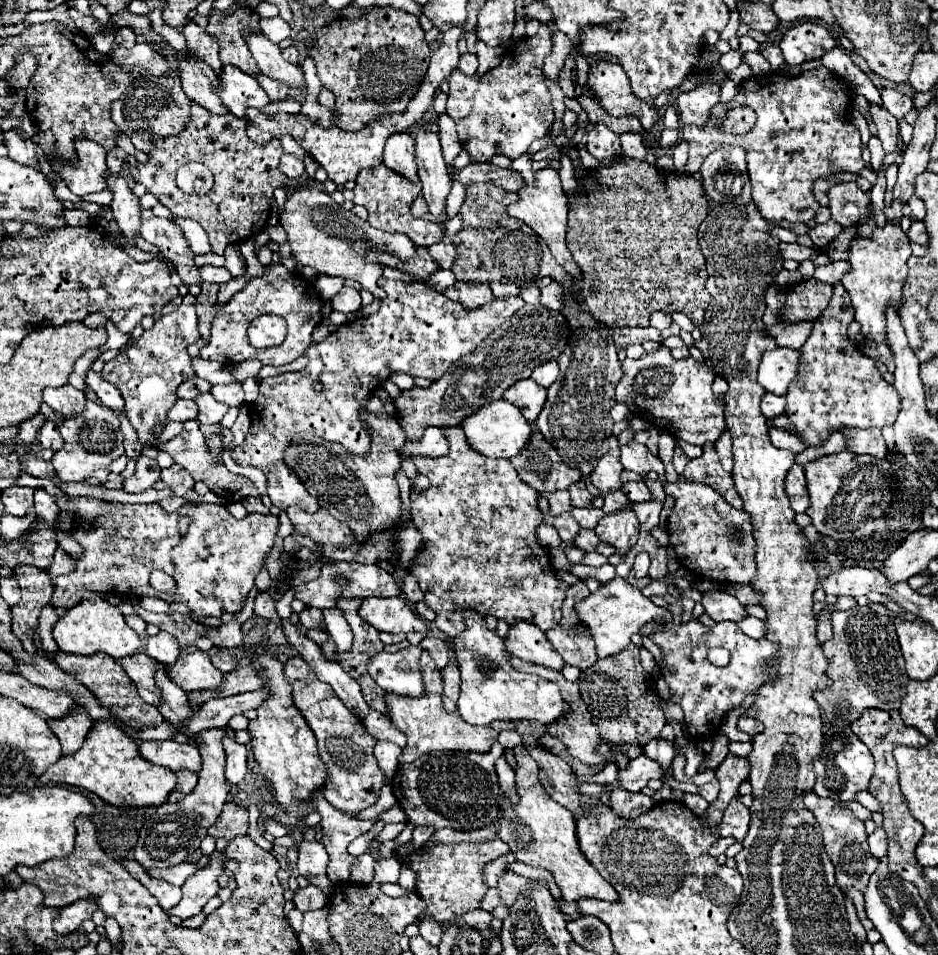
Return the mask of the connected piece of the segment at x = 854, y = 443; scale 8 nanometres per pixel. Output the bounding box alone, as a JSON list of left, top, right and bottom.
[848,429,888,459]

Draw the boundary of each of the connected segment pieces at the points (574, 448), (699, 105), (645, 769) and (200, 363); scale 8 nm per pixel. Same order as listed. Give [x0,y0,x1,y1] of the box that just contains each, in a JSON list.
[[536,297,622,475],[676,83,720,125],[618,755,662,793],[194,357,234,385]]

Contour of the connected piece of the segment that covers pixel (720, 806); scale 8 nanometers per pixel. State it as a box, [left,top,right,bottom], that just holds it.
[702,755,748,817]

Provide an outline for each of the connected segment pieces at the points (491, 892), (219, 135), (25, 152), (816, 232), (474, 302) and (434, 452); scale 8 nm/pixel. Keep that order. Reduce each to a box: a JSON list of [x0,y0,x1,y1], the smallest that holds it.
[[480,887,500,911],[130,103,286,255],[4,129,40,169],[808,219,842,249],[444,283,492,309],[402,427,448,457]]

